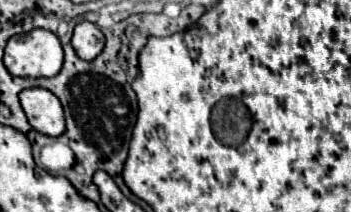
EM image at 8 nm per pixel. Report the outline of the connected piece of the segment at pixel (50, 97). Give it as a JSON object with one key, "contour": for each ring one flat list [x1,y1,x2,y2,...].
{"contour":[[27,88,19,94,23,112,27,114,29,124,47,136,61,136,65,132,63,108,59,98,45,88]]}

